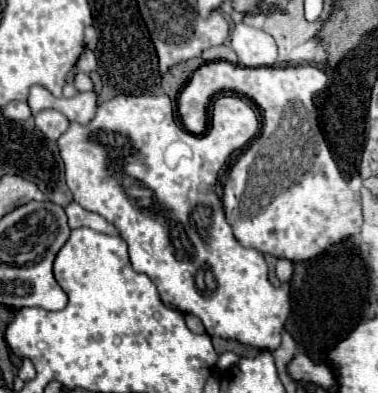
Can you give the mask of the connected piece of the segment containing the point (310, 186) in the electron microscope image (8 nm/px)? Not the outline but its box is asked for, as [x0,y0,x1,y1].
[178,60,362,262]

